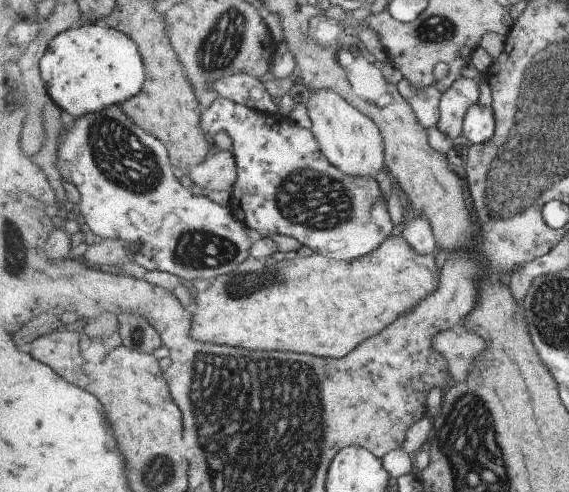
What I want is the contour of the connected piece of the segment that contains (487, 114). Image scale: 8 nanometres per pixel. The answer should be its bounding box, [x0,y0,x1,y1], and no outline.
[463,104,497,145]

